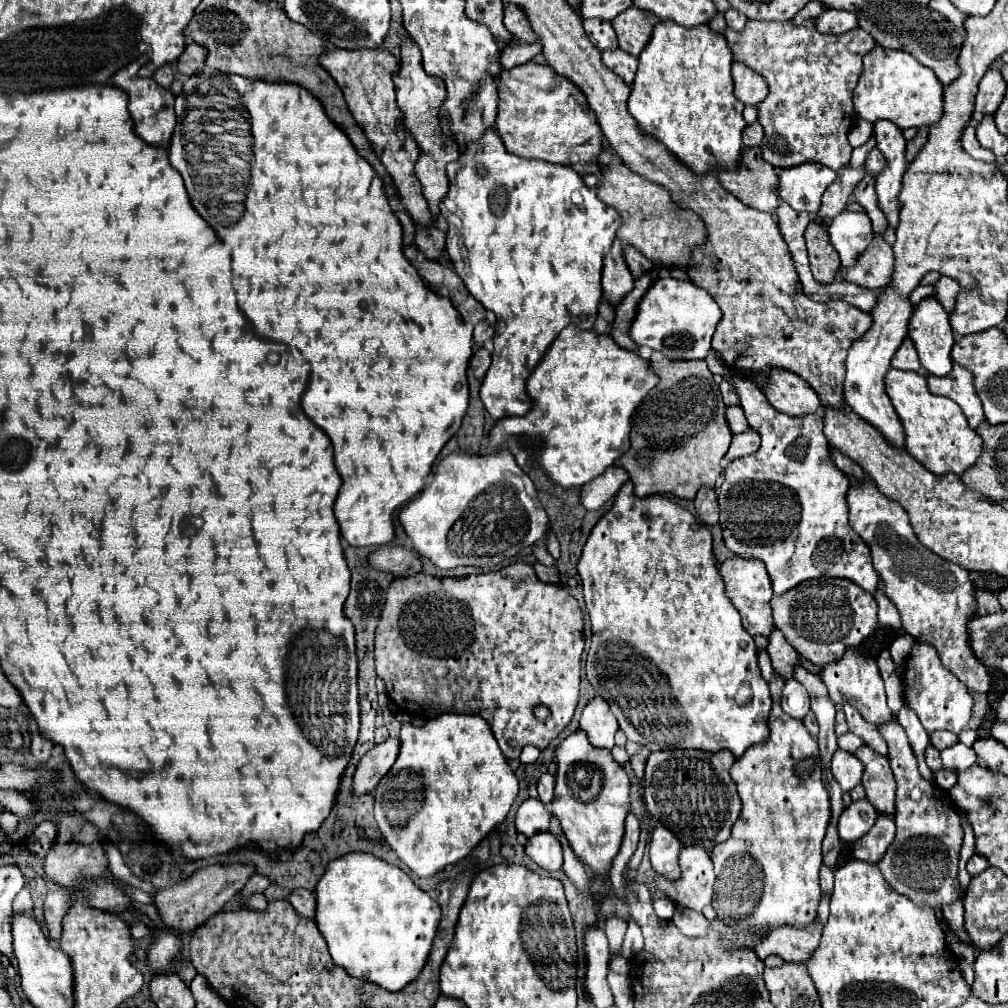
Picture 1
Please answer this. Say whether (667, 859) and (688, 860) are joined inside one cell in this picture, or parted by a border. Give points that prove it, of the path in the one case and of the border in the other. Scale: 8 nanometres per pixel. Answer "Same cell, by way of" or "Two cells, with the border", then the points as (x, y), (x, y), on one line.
Two cells, with the border (656, 874), (664, 875), (669, 879), (678, 879), (678, 876), (680, 876), (681, 874), (678, 856), (681, 852), (682, 846)

